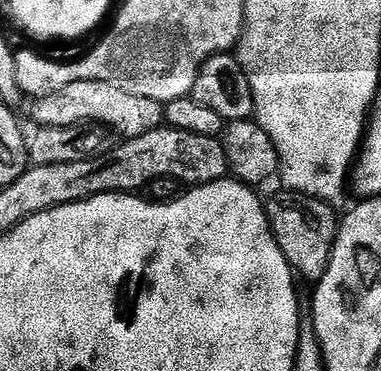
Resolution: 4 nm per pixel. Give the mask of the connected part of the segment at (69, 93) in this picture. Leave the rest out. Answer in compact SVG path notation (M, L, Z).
M109 81L74 82L73 85L67 85L65 89L47 95L44 99L35 99L33 105L35 105L36 124L39 127L102 125L123 139L153 133L165 123L164 104L149 97L137 97L133 93L125 93L125 89L109 85Z

